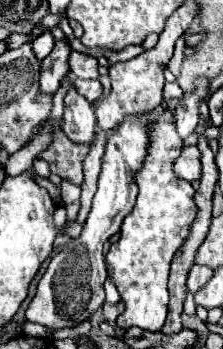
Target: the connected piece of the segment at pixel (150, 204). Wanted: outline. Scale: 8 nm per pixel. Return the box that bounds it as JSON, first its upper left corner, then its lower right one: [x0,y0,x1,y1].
[106,112,198,332]

